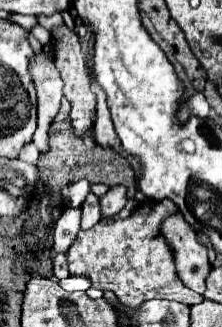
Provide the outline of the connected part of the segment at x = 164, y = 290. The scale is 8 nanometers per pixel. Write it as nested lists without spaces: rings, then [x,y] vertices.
[[[145,199],[137,207],[139,209],[135,209],[127,219],[119,219],[109,225],[97,223],[87,231],[79,231],[77,239],[67,251],[69,275],[71,277],[83,275],[91,281],[93,287],[101,291],[113,291],[115,297],[127,309],[133,311],[141,309],[141,305],[151,299],[179,301],[189,307],[201,303],[203,295],[191,291],[177,277],[173,249],[169,249],[169,243],[165,241],[165,237],[161,237],[161,229],[159,229],[159,223],[165,221],[165,217],[177,215],[179,209],[169,199],[163,201]]]

